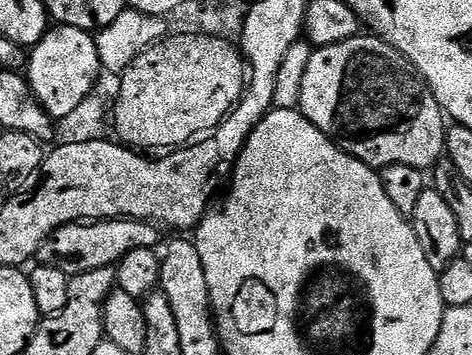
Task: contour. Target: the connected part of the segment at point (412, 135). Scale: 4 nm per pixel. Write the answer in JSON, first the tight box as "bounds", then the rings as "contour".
{"bounds":[297,35,448,171],"contour":[[[360,35],[345,43],[316,48],[314,52],[307,66],[301,69],[303,78],[297,90],[297,108],[334,145],[376,171],[382,171],[386,165],[404,165],[427,171],[440,161],[447,144],[448,126],[443,125],[445,114],[408,57],[374,35]]]}

